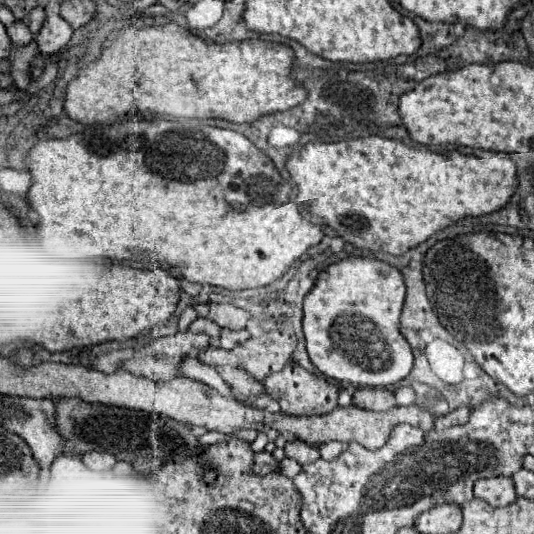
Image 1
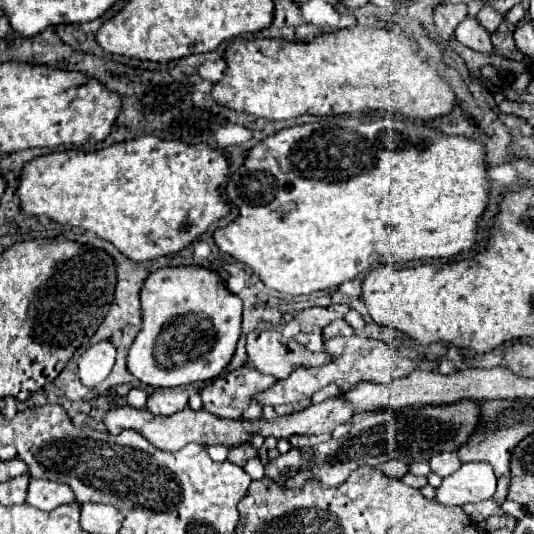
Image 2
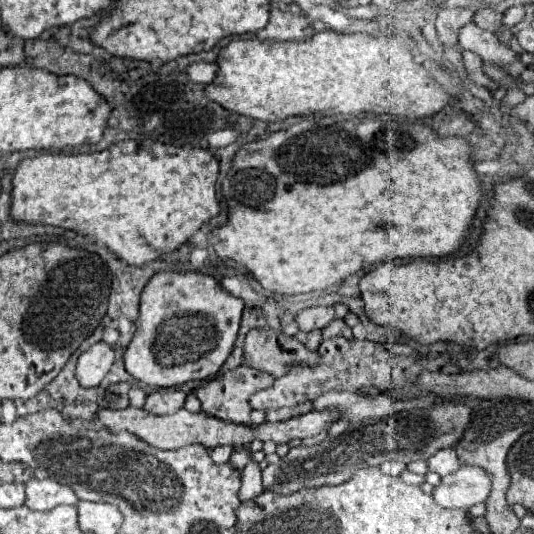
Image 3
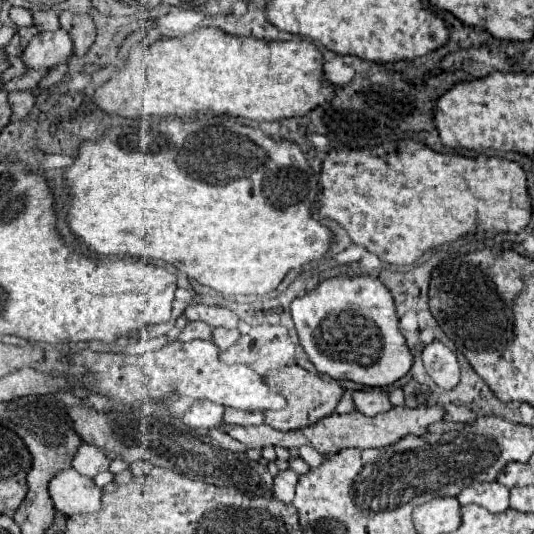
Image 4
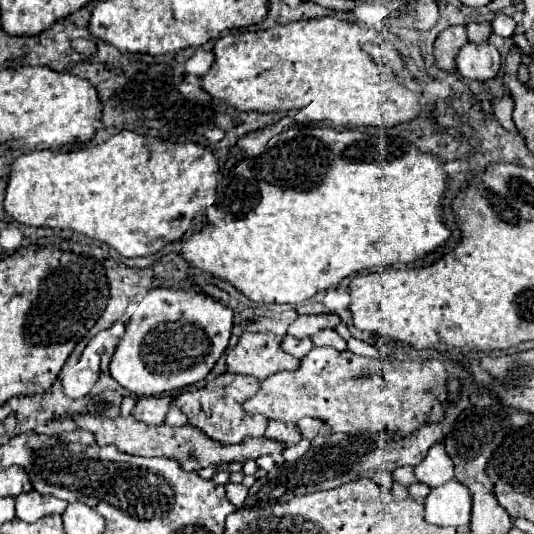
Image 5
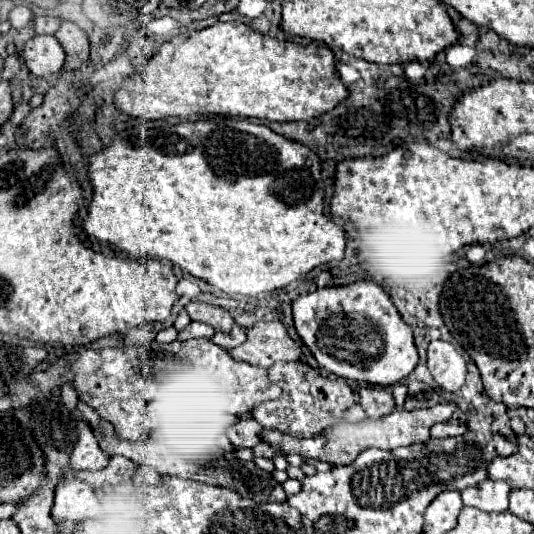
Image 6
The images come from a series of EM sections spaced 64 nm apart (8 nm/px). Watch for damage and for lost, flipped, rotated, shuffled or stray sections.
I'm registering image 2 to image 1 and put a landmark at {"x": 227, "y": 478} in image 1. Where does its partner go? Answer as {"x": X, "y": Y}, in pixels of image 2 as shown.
{"x": 316, "y": 480}

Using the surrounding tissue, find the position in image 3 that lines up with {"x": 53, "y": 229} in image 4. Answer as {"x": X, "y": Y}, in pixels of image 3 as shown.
{"x": 480, "y": 229}

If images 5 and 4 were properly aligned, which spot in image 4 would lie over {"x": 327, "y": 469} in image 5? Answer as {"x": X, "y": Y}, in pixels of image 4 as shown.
{"x": 197, "y": 460}

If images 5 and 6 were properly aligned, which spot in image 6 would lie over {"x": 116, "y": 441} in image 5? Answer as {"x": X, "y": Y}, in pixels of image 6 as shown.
{"x": 408, "y": 432}

